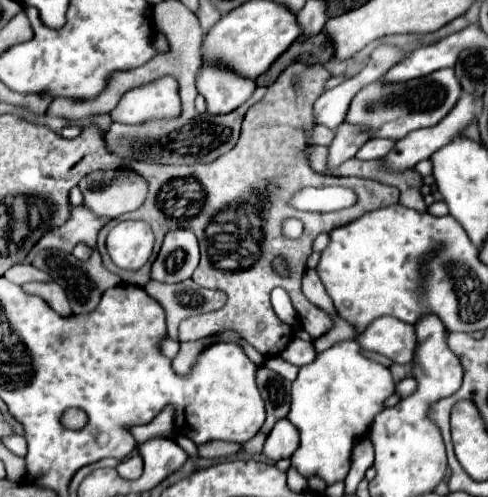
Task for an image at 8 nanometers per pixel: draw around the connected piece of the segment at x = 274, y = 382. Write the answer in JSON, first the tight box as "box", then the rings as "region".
{"box":[197,367,291,459],"region":[[[259,367],[259,371],[257,371],[257,385],[259,385],[261,397],[265,399],[265,407],[267,407],[267,421],[261,427],[261,431],[253,439],[249,439],[245,445],[221,445],[221,443],[217,443],[215,449],[213,449],[213,443],[197,445],[199,457],[219,459],[219,457],[231,457],[237,451],[261,453],[263,443],[265,443],[269,431],[273,429],[273,425],[279,419],[287,417],[287,413],[289,413],[289,405],[291,405],[291,381],[285,381],[281,375],[269,371],[267,367]]]}

